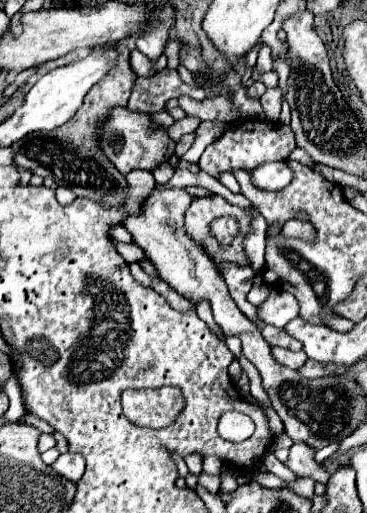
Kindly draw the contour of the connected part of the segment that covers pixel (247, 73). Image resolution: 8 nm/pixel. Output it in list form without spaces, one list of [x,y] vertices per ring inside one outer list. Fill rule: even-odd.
[[[257,43],[252,49],[250,50],[247,55],[245,56],[246,58],[246,68],[244,70],[244,74],[242,74],[241,81],[245,82],[248,79],[251,78],[252,72],[254,69],[254,65],[256,64],[257,57],[259,54],[259,49],[261,48],[260,43]]]

